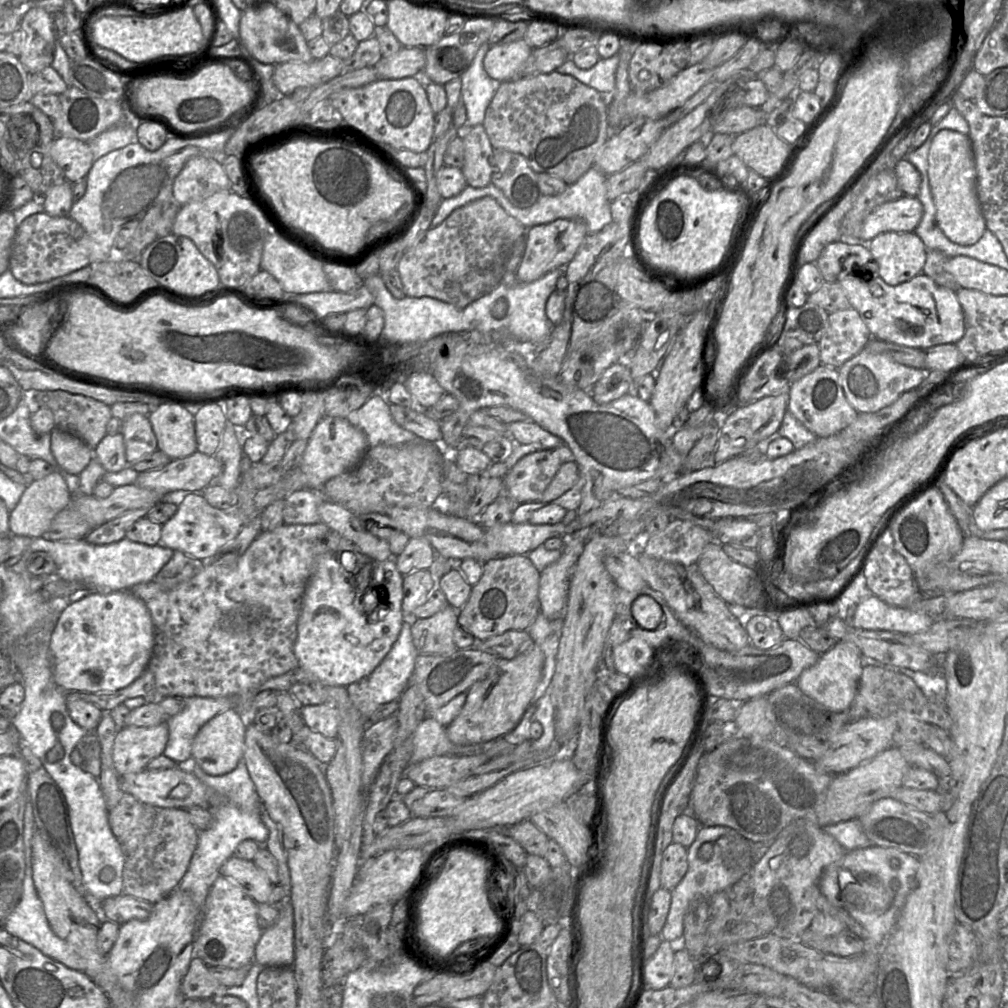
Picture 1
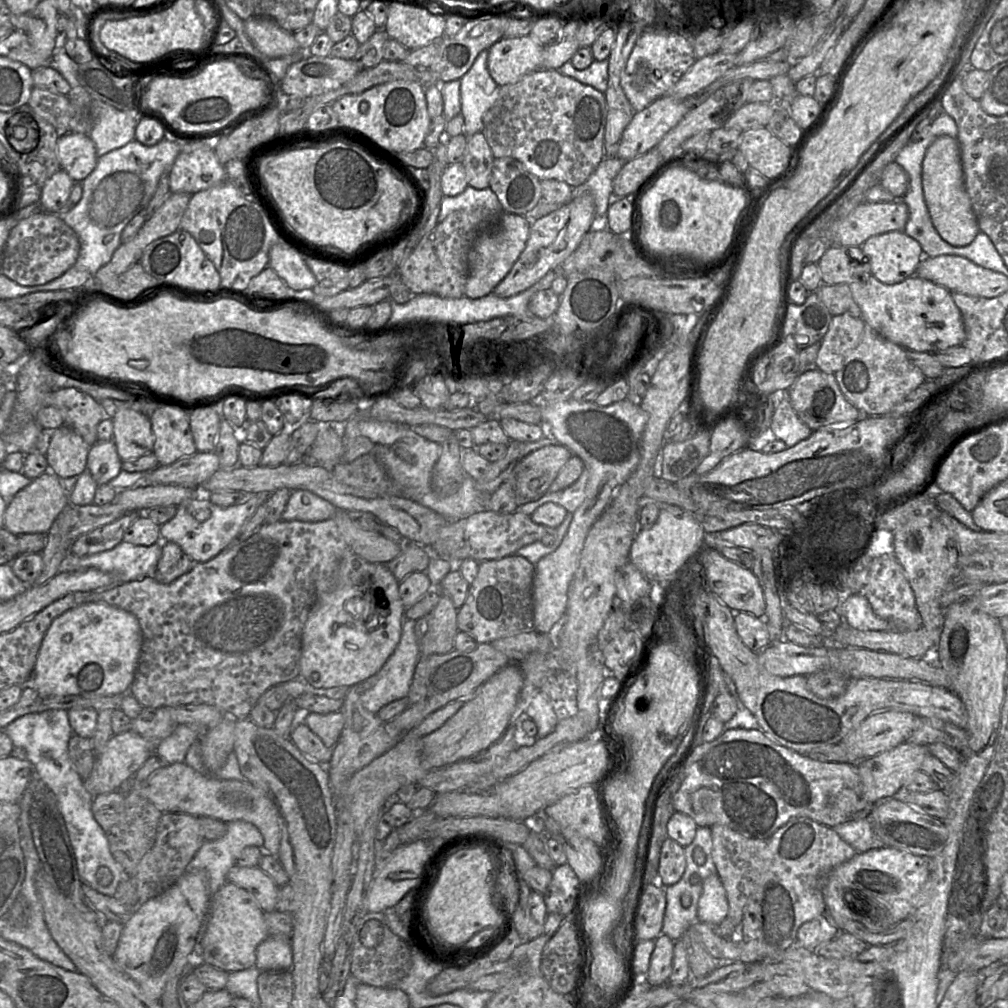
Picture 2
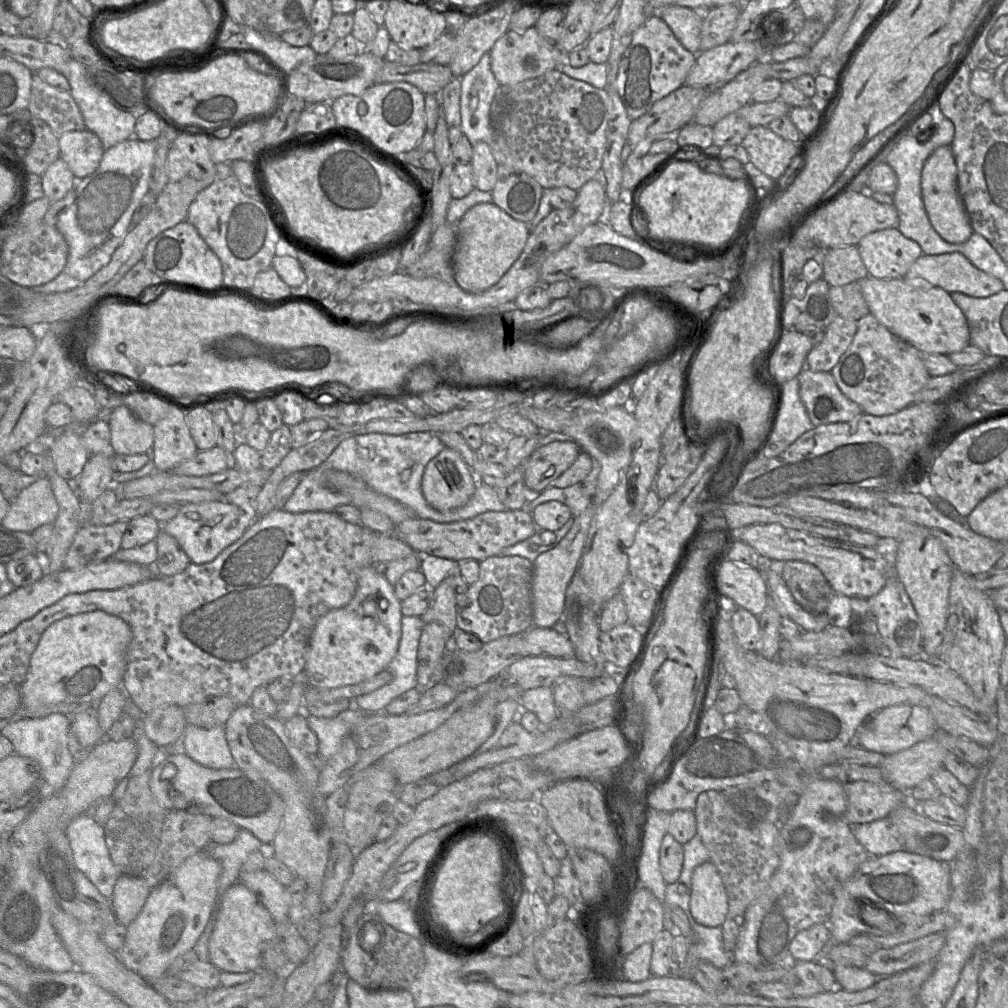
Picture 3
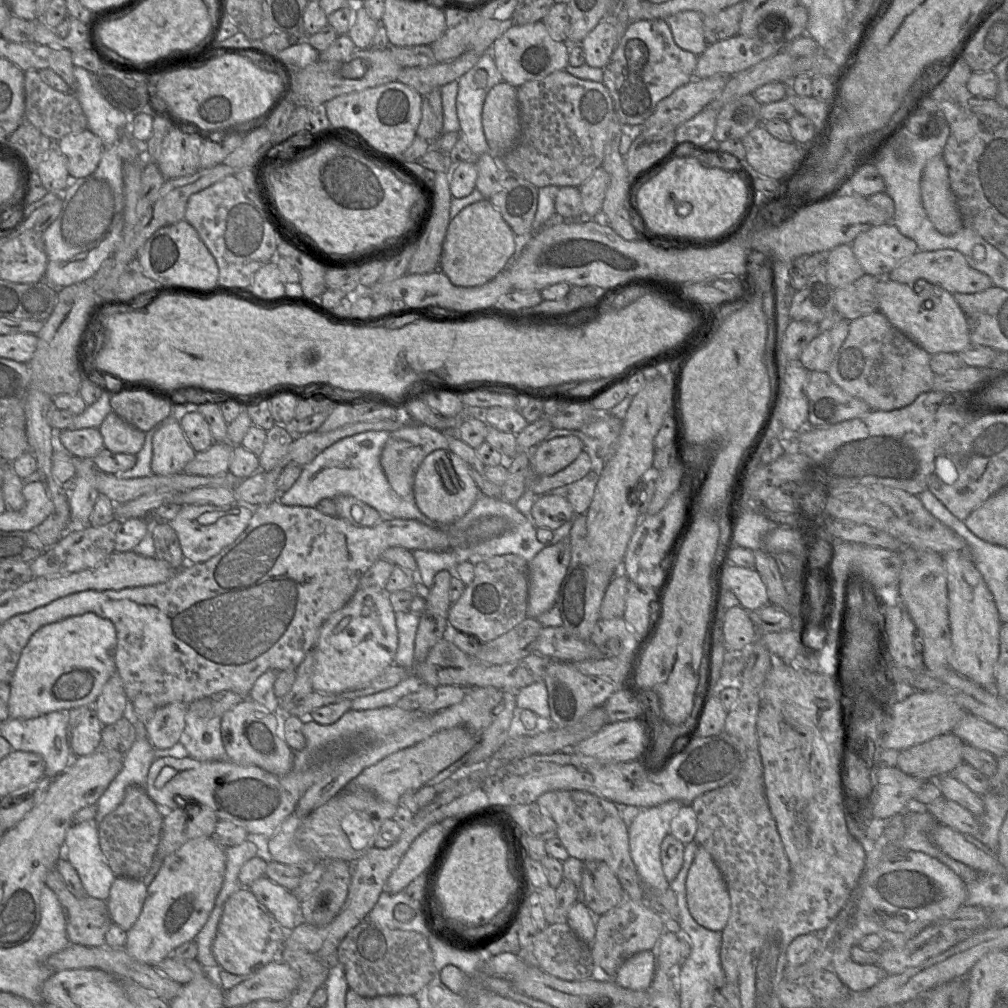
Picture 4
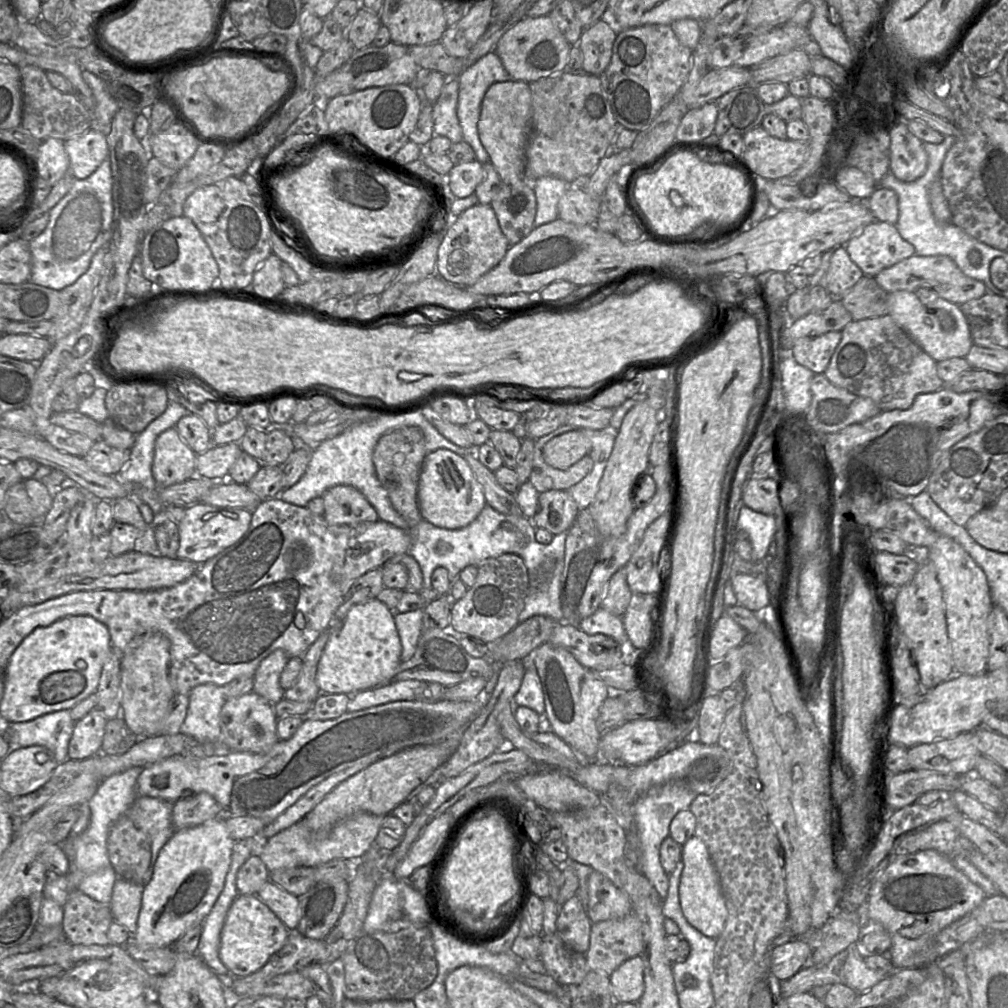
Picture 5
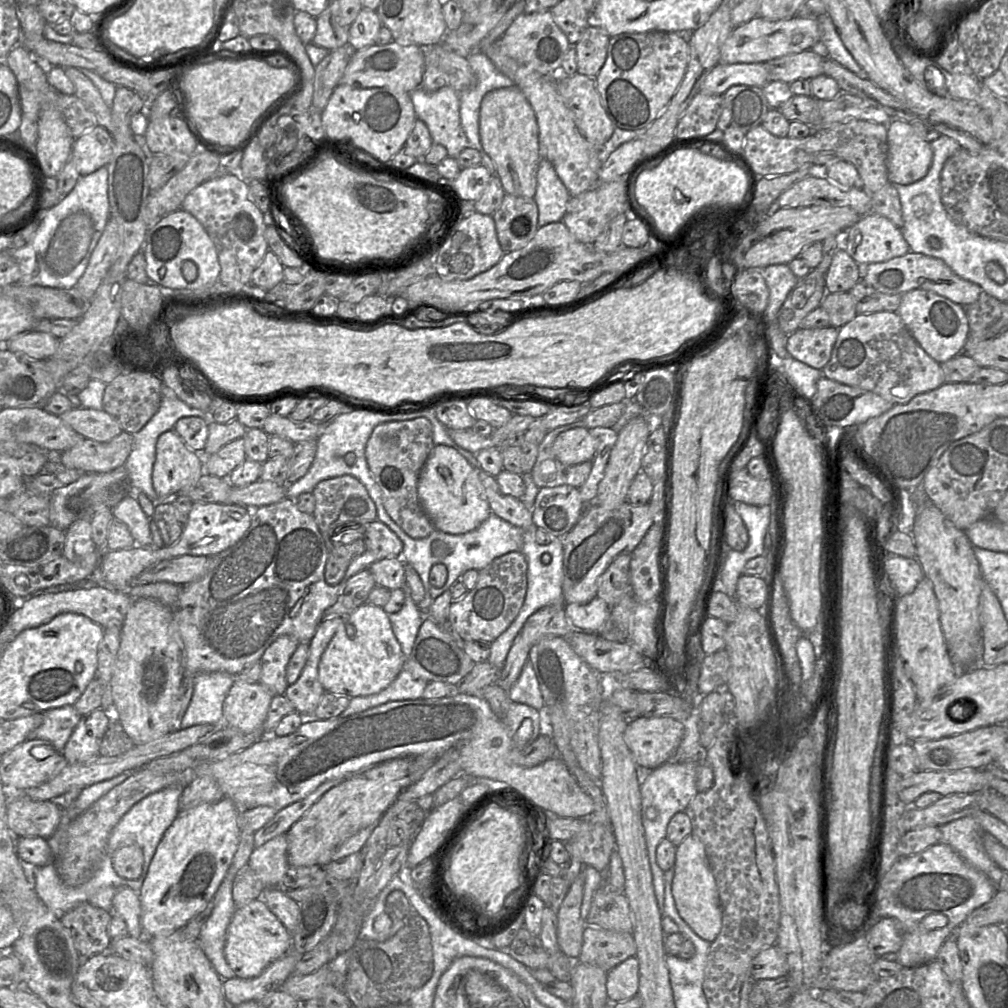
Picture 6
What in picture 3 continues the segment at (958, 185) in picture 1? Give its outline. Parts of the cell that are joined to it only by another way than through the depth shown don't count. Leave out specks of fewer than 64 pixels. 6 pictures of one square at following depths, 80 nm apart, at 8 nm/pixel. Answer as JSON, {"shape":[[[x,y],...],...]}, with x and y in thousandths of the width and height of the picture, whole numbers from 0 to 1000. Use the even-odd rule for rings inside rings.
{"shape":[[[942,144],[931,146],[918,160],[914,188],[919,211],[929,230],[941,241],[958,240],[966,229],[950,189],[949,164]]]}

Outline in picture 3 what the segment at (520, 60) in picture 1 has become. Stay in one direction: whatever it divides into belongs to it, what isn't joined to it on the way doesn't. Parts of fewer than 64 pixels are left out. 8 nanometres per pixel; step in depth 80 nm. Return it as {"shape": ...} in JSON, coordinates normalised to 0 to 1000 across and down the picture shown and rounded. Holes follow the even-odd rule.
{"shape":[[[531,26],[524,28],[518,34],[504,30],[490,43],[485,53],[487,69],[498,87],[508,87],[521,79],[550,69],[561,63],[563,56],[544,42]]]}

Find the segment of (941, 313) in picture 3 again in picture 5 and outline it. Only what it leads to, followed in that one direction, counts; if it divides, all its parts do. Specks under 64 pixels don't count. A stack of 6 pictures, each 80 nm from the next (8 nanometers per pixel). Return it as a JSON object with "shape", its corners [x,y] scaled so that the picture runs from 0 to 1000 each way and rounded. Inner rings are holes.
{"shape":[[[923,286],[884,290],[881,306],[887,318],[929,359],[957,354],[965,341],[962,324],[951,303],[933,295]]]}

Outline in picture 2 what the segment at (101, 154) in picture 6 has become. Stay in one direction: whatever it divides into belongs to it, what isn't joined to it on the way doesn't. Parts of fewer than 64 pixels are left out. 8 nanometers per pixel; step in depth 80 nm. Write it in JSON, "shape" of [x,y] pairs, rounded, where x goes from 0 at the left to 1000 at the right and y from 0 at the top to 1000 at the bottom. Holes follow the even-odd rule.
{"shape":[[[68,131],[59,135],[57,154],[60,166],[74,182],[80,182],[96,164],[95,147],[87,134]]]}

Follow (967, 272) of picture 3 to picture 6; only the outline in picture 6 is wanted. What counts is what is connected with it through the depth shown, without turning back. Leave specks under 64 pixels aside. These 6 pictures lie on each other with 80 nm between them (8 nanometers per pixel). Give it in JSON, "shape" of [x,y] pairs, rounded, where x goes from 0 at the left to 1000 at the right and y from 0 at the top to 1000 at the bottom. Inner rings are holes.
{"shape":[[[905,249],[878,260],[855,264],[854,278],[874,291],[895,293],[907,287],[916,287],[926,289],[951,303],[968,300],[975,289],[970,282],[947,272],[936,258]]]}

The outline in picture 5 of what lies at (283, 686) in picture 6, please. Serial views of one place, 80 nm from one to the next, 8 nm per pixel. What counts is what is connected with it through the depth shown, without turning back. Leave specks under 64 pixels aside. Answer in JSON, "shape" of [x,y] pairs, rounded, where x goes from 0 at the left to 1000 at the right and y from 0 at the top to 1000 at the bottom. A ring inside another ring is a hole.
{"shape":[[[275,644],[258,657],[252,669],[251,687],[270,699],[282,692],[283,685],[278,681],[277,675],[287,654],[282,645]]]}

